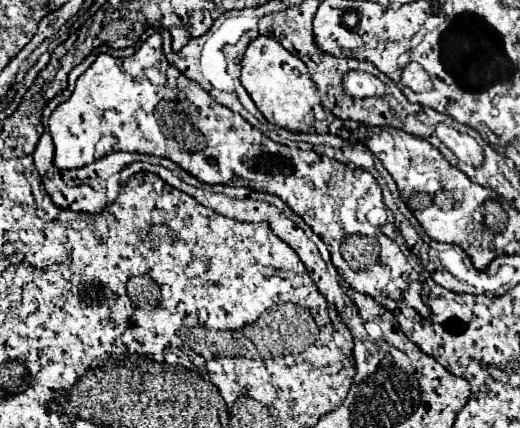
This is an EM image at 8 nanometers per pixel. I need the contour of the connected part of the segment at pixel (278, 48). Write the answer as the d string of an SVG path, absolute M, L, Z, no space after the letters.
M258 36L246 48L242 58L242 86L264 114L270 124L282 126L292 132L330 132L324 122L318 122L314 116L314 106L320 104L320 92L314 86L306 64L290 54L274 38Z

